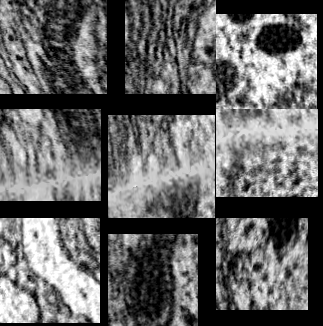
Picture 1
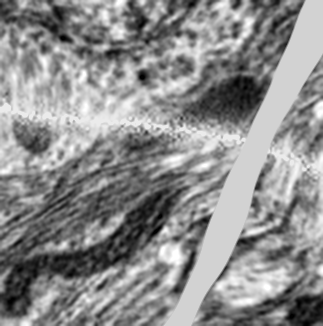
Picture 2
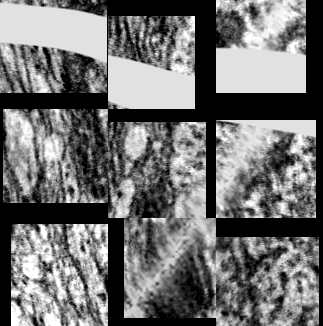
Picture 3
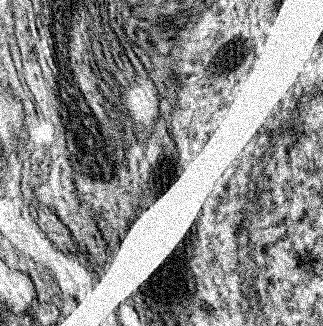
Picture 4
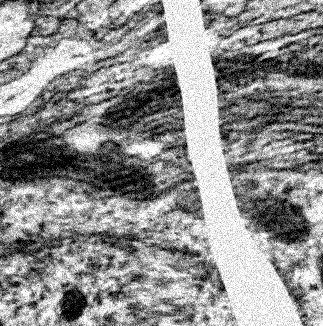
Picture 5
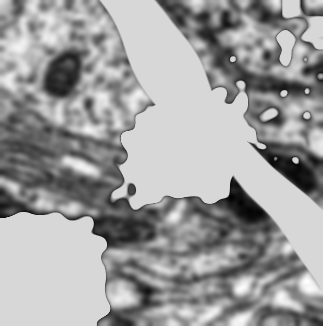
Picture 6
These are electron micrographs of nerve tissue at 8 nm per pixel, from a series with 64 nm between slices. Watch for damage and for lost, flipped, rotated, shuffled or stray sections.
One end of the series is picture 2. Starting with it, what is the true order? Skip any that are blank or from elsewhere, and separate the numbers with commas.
2, 6, 3, 4, 1, 5

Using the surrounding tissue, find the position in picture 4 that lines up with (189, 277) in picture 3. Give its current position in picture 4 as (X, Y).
(185, 272)

